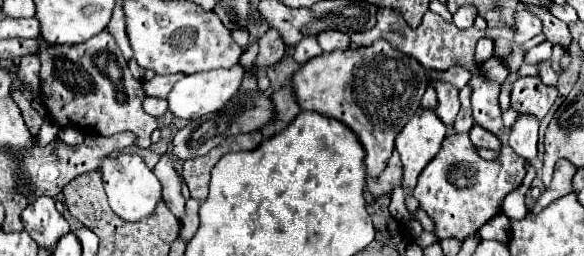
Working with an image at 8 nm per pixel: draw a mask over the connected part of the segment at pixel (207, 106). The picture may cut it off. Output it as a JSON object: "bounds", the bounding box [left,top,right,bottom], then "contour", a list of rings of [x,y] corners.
{"bounds":[167,64,247,120],"contour":[[[235,64],[229,70],[223,68],[223,70],[211,70],[211,72],[197,72],[195,76],[183,76],[167,98],[169,110],[175,116],[185,120],[195,120],[195,118],[201,118],[203,114],[217,112],[219,108],[223,108],[223,104],[227,104],[227,100],[231,100],[231,96],[235,96],[235,92],[239,92],[245,72],[247,70],[241,64]]]}

